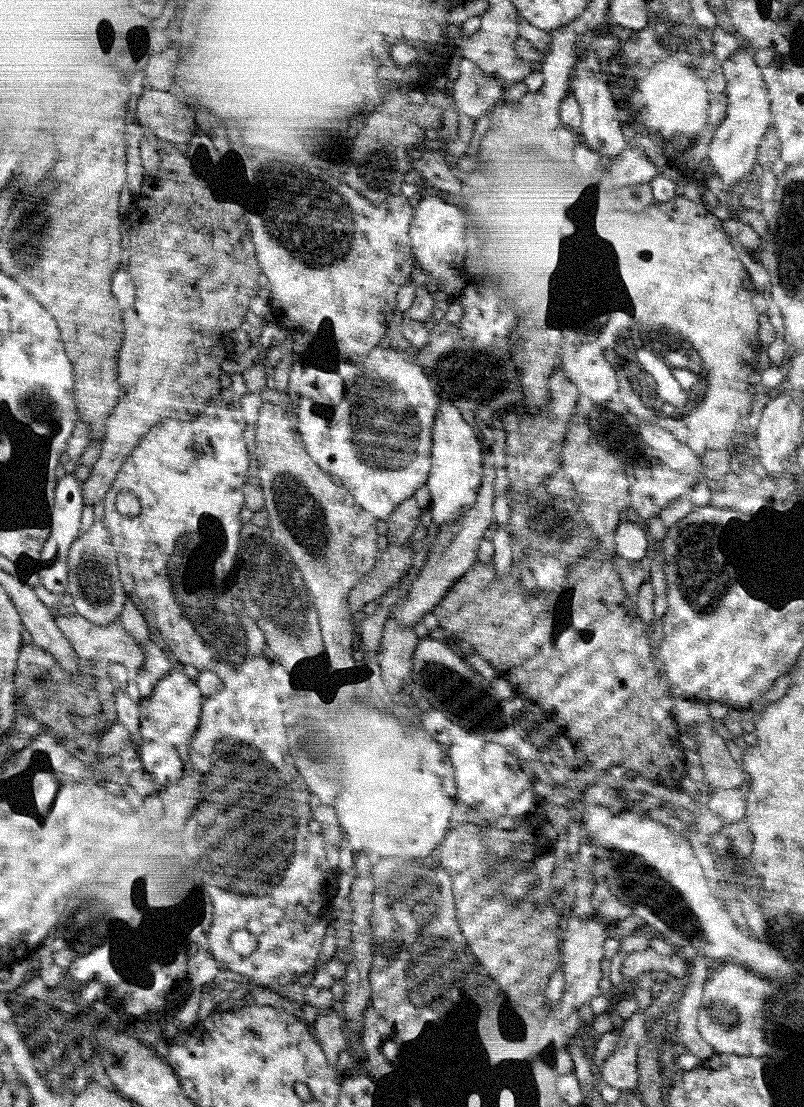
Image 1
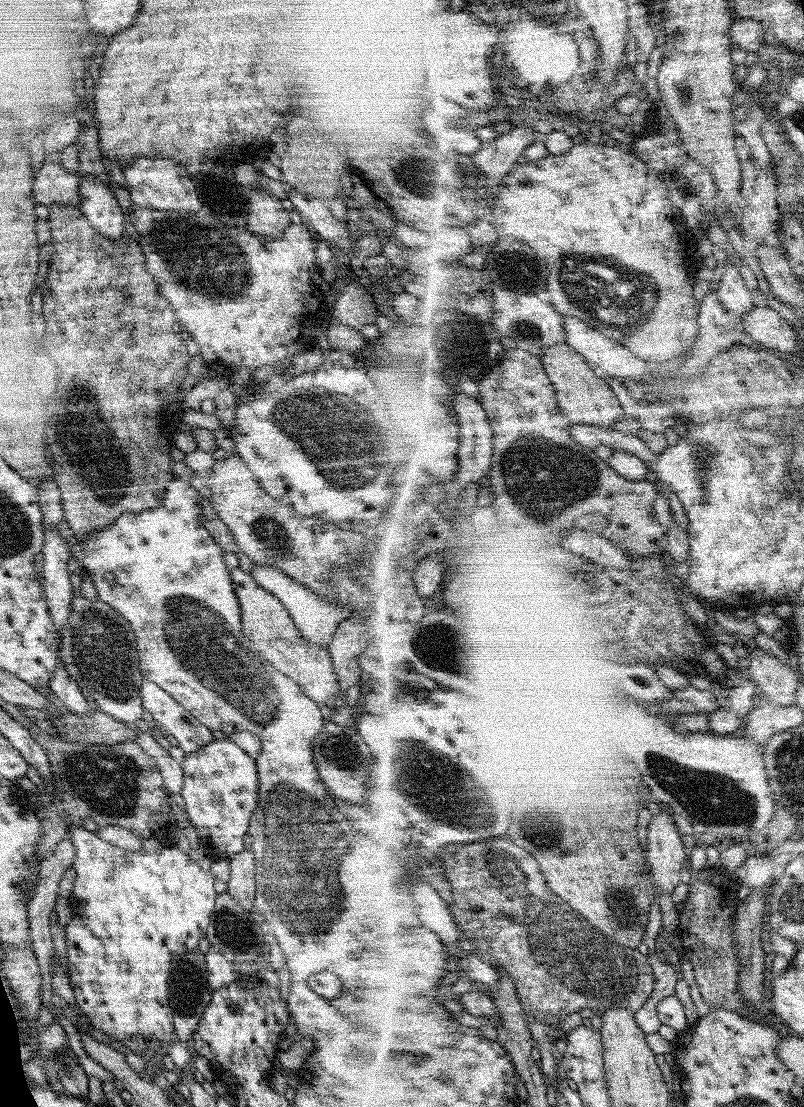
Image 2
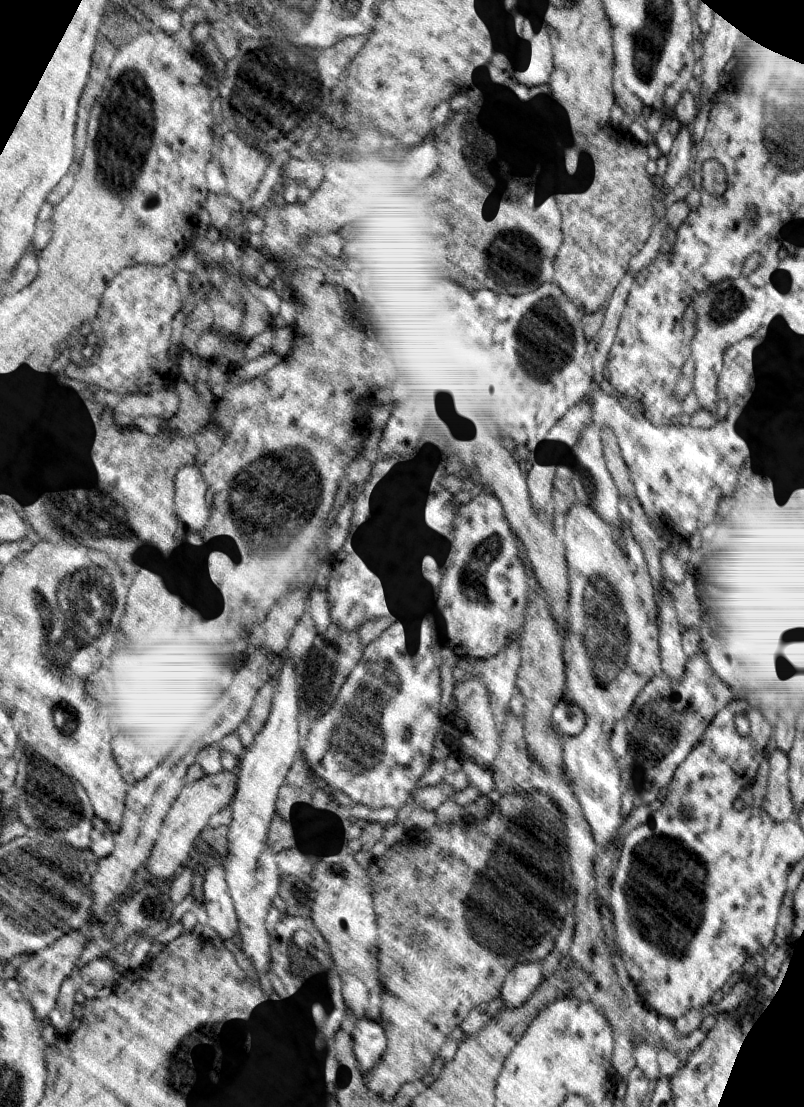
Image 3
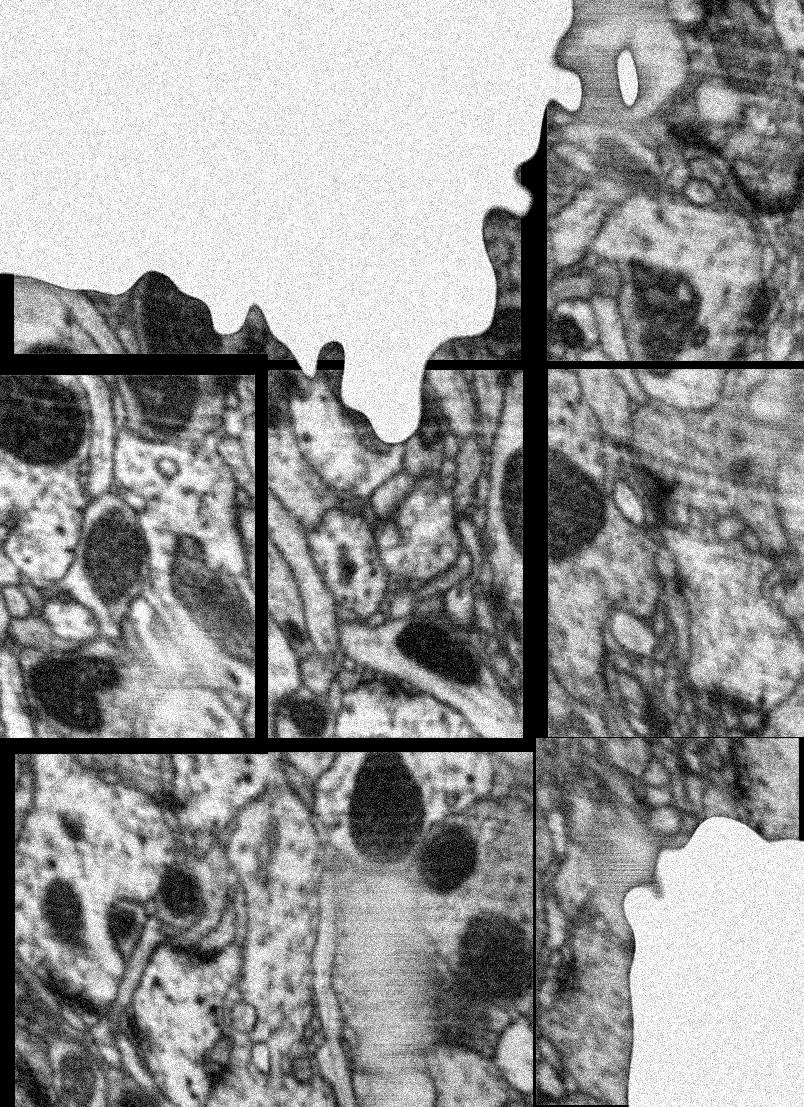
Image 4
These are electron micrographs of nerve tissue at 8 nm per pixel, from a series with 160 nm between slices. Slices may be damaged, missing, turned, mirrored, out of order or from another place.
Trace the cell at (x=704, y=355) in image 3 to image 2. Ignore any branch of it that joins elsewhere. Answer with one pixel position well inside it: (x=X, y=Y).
(x=238, y=1037)

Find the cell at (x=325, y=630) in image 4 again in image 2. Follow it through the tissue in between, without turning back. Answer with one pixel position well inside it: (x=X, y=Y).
(x=318, y=621)

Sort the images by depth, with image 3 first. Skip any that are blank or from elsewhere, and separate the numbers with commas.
3, 4, 2, 1

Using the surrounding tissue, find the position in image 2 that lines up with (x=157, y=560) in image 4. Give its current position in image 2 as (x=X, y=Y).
(x=144, y=630)

